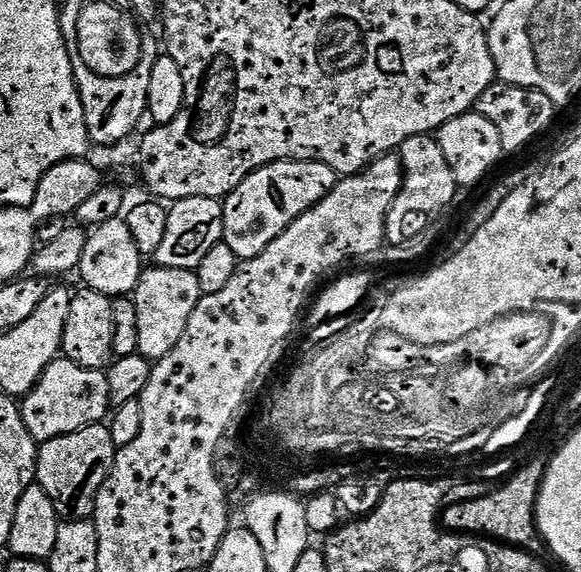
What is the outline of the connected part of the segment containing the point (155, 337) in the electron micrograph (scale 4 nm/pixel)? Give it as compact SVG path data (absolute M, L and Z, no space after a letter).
M165 266L145 269L134 291L138 314L139 353L149 360L166 357L178 344L194 308L202 297L198 276L194 270L171 270Z

